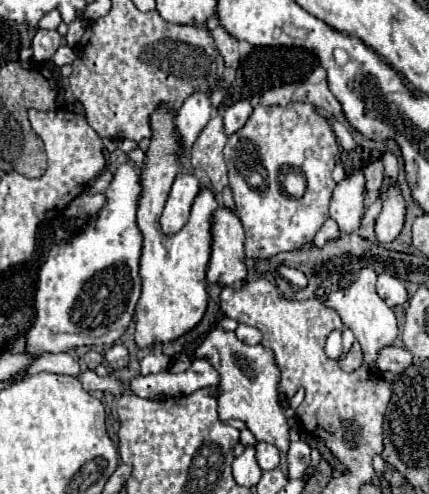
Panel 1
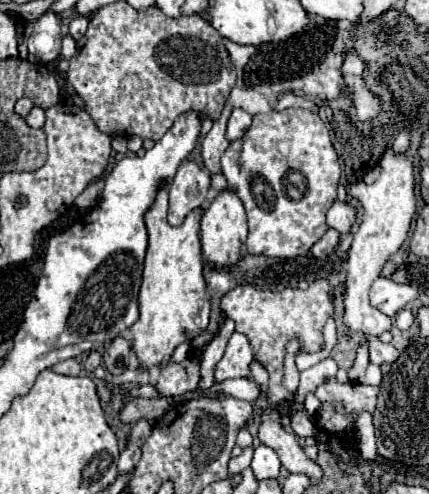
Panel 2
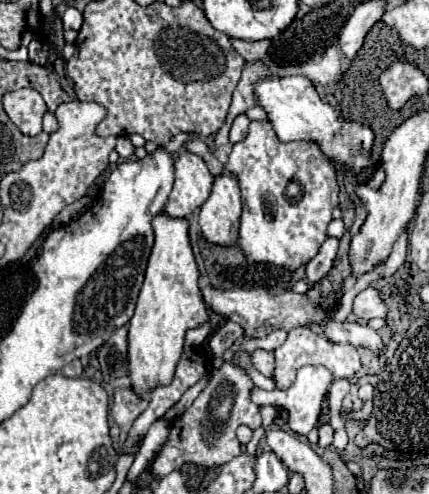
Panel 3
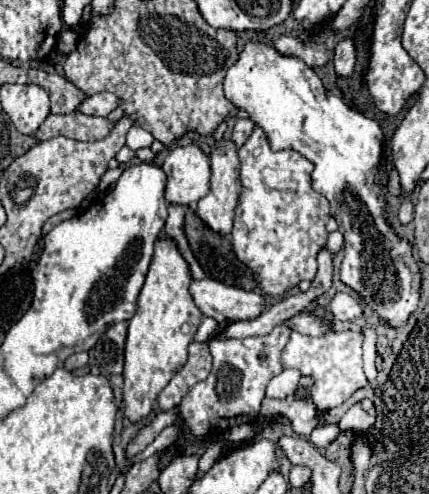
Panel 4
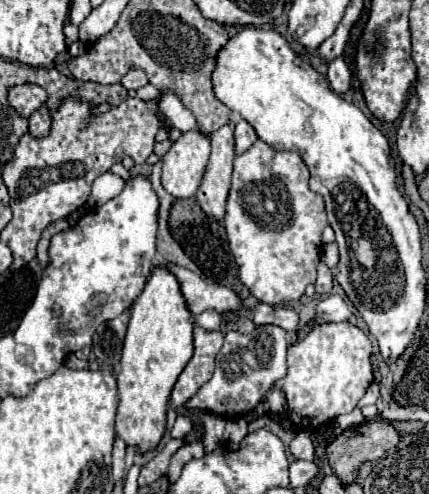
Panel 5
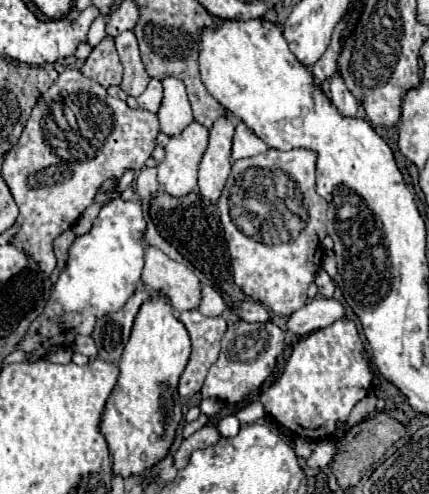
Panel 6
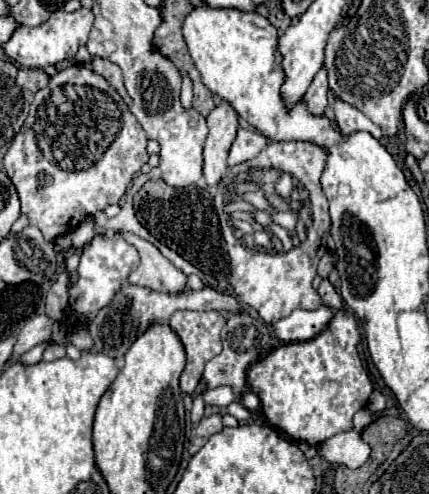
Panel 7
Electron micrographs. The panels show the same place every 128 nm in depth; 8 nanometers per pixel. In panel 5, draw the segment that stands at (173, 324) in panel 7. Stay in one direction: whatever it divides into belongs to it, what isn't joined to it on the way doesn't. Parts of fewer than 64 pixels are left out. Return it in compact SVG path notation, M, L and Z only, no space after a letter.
M194 324L194 356L178 376L178 382L170 394L174 406L184 406L202 384L206 384L214 372L216 352L222 348L224 334L220 330L204 330Z

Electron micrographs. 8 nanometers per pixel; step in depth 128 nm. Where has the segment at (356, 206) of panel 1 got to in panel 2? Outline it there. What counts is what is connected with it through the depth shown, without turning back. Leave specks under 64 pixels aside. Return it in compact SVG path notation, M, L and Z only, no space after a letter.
M334 202L332 208L328 210L328 222L326 224L330 228L338 230L340 234L344 234L344 232L350 230L350 226L354 224L354 220L356 220L356 212L354 212L354 208L350 204Z

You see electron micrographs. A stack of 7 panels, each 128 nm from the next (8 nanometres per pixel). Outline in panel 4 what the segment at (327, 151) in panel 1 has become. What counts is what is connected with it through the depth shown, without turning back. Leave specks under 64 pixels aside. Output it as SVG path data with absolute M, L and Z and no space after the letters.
M254 128L238 156L242 192L234 210L232 248L252 270L262 294L284 296L286 290L316 276L316 254L326 246L330 206L322 194L312 190L312 162L294 150L274 152L262 128Z

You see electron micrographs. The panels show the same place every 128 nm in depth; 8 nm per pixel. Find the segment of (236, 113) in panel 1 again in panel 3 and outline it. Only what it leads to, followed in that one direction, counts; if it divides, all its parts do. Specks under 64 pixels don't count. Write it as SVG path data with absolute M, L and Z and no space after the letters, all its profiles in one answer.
M240 114L234 124L232 124L232 130L230 130L230 142L236 144L240 140L244 140L244 136L248 134L248 126L250 126L250 120L246 114Z

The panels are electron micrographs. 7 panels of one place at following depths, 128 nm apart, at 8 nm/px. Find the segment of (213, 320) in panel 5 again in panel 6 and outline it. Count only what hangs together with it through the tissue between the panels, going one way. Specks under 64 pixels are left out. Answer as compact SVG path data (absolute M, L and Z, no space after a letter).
M200 284L200 292L202 292L202 300L200 300L198 310L206 316L220 316L226 308L222 296L208 284Z

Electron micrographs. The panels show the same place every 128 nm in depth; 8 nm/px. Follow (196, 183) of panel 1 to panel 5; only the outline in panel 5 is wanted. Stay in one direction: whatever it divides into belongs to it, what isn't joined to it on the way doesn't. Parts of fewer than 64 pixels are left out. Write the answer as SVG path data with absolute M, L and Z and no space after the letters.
M200 130L184 132L162 158L162 186L174 198L192 198L210 156L210 140Z

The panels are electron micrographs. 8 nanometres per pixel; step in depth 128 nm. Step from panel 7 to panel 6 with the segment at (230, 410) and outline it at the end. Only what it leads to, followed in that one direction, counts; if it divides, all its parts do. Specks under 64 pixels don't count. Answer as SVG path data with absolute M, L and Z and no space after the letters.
M254 401L238 410L235 415L241 424L251 424L264 417L266 412L263 405L259 401Z

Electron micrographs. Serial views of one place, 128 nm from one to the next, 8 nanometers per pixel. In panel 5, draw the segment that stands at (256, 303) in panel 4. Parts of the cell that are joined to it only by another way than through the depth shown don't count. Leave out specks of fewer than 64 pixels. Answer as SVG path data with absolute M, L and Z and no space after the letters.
M160 264L160 266L178 278L182 296L186 300L186 308L194 316L208 308L214 308L220 314L244 308L242 300L230 288L224 288L220 284L208 284L200 276L196 276L192 270L186 270L178 264Z

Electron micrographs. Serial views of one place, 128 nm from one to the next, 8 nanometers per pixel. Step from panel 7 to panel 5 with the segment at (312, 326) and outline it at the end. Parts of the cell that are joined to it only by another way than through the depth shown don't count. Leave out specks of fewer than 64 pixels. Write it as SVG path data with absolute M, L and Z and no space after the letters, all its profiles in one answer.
M334 294L324 296L316 304L316 314L320 314L324 318L324 322L344 322L352 316L346 302L340 296L334 296Z

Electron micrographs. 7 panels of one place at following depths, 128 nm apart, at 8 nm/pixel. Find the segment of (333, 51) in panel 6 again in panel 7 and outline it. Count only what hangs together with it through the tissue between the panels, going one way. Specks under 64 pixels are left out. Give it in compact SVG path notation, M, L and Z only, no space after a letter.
M322 68L314 76L314 80L312 80L312 84L310 84L310 88L308 88L306 96L304 96L304 104L306 104L310 114L320 116L324 112L324 108L326 108L326 94L328 94L328 80L326 80L326 70Z

